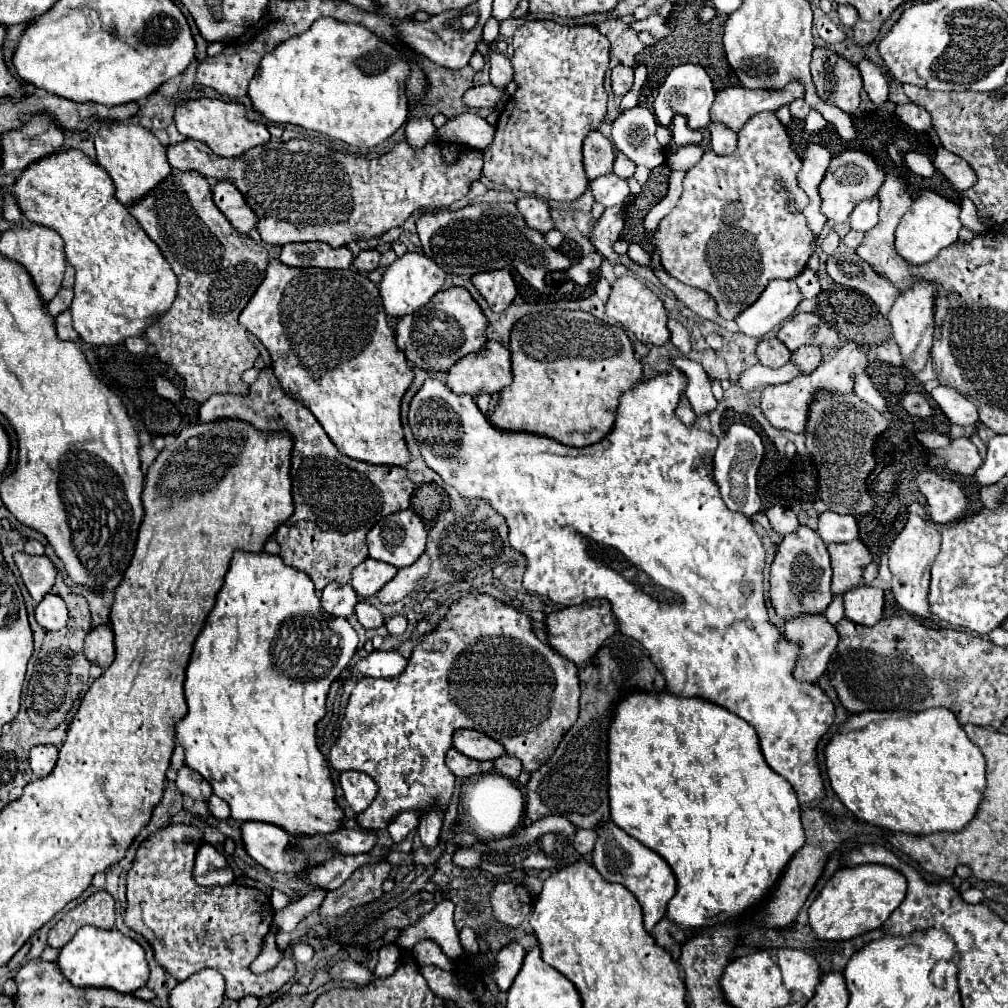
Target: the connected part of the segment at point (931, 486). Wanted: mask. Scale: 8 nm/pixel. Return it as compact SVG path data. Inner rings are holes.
M932 470L918 474L918 488L926 496L928 514L936 524L948 524L960 518L968 508L962 488Z

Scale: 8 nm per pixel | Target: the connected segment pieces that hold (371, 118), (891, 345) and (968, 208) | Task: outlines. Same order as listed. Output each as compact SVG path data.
M318 18L304 34L284 40L262 58L256 76L250 80L248 96L254 112L274 124L294 124L352 146L370 148L384 142L406 122L408 106L400 98L406 88L408 72L408 62L392 46L380 42L368 28L336 18Z
M888 340L888 342L880 344L880 346L876 348L876 356L878 356L878 360L888 362L888 364L892 364L892 366L902 366L900 348L896 346L896 342L894 342L894 340Z
M962 196L960 208L962 208L962 210L960 210L960 220L962 220L962 224L968 226L968 228L972 228L974 234L982 234L984 230L988 230L988 226L984 226L984 224L980 222L978 210L976 210L976 206L974 206L972 200L968 200L968 198Z

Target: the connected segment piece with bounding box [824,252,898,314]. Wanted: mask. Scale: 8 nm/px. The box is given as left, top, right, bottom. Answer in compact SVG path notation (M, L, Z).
M844 252L842 256L828 258L824 268L834 282L870 296L884 314L888 314L888 304L892 304L898 296L894 284L884 282L882 276L876 276L876 272L872 272L872 268L856 256L856 252Z

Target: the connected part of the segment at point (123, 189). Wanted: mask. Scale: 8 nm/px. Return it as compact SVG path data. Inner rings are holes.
M104 124L96 134L96 162L110 174L116 186L116 198L124 204L136 204L152 192L162 180L172 174L166 158L166 148L160 140L146 128L136 124Z

